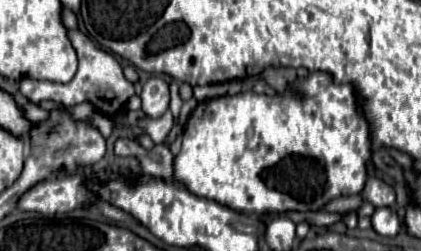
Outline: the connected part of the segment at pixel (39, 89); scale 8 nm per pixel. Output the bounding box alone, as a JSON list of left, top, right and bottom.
[20,31,134,117]

